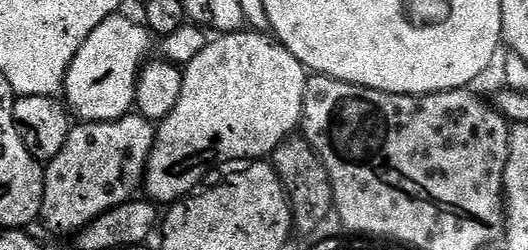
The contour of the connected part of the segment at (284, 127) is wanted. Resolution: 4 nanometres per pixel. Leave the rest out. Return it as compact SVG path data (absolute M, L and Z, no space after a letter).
M262 31L222 33L207 40L204 51L196 59L185 62L182 69L184 88L180 103L163 121L157 122L150 162L146 165L144 193L155 203L173 203L193 194L205 179L206 173L217 165L229 161L254 163L273 154L274 148L285 137L291 136L301 126L304 91L308 70L301 65L273 36Z

